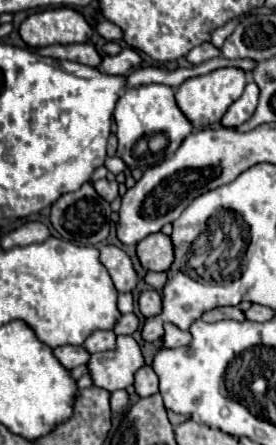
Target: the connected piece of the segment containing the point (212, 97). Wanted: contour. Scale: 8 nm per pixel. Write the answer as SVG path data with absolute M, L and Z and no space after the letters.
M221 68L221 70L213 70L205 76L195 76L185 80L177 92L175 92L175 100L179 110L185 114L185 118L193 124L195 130L205 130L211 124L221 122L223 114L227 112L227 108L241 96L243 88L247 84L247 74L239 68Z

